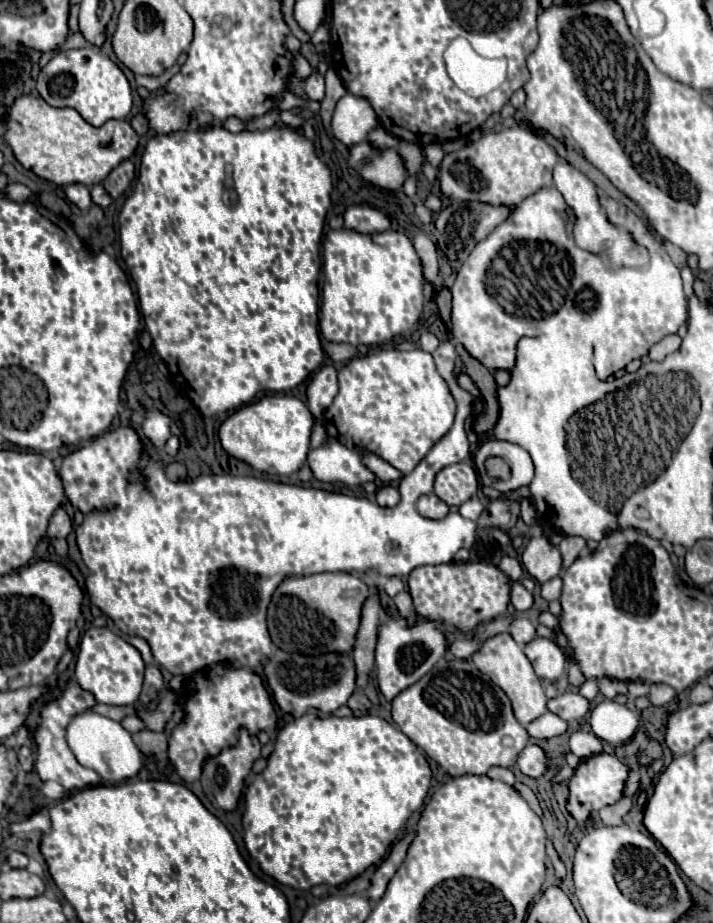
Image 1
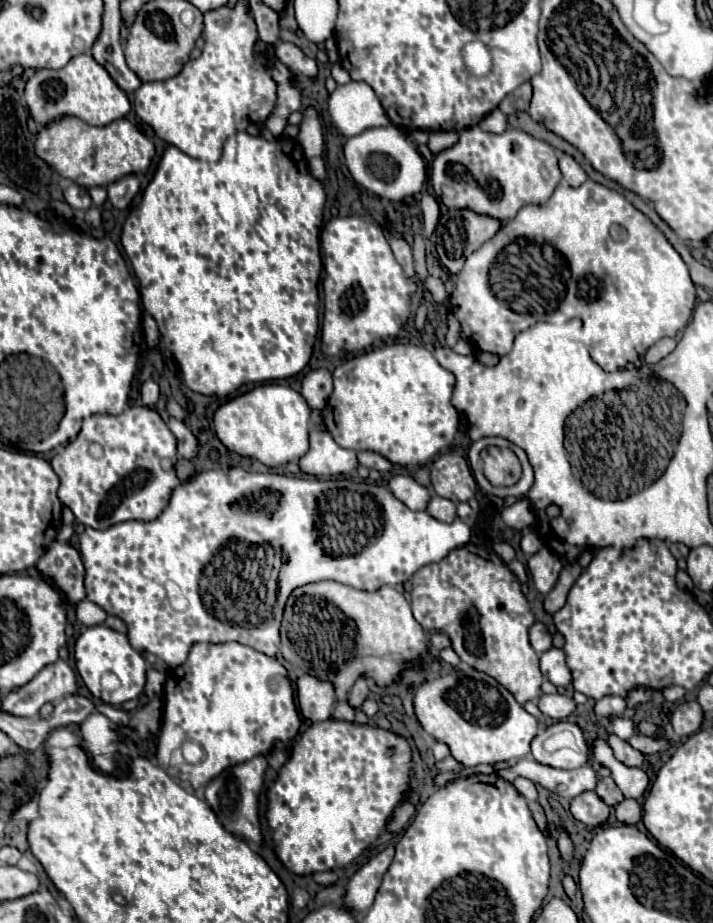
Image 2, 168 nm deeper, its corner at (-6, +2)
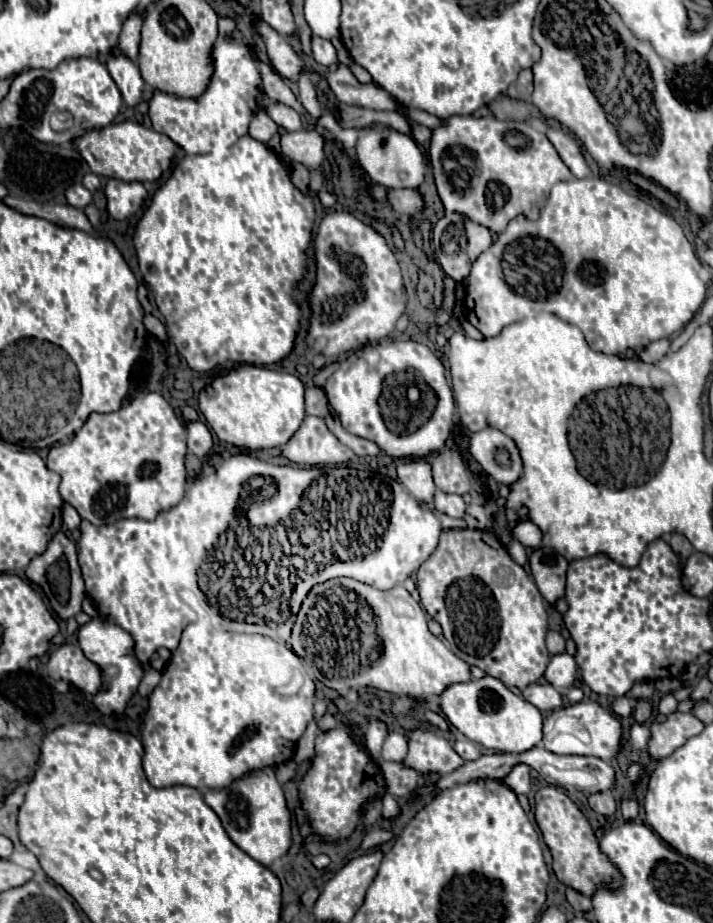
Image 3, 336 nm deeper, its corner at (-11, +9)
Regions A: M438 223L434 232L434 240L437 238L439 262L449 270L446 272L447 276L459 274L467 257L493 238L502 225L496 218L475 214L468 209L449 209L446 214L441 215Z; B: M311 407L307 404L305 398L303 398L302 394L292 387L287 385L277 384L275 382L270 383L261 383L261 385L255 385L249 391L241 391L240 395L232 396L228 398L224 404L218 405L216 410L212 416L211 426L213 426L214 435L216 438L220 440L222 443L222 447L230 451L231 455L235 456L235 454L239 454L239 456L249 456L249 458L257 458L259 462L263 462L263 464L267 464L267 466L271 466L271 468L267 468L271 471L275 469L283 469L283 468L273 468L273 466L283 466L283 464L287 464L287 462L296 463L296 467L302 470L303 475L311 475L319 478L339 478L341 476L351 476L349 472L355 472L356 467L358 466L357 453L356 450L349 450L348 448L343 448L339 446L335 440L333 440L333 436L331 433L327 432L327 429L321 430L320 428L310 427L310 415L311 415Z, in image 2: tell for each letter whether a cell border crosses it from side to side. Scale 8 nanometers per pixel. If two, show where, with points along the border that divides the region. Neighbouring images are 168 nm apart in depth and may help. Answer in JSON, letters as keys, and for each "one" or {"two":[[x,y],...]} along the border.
{"A":"one","B":{"two":[[311,428],[307,436],[308,448],[295,462]]}}

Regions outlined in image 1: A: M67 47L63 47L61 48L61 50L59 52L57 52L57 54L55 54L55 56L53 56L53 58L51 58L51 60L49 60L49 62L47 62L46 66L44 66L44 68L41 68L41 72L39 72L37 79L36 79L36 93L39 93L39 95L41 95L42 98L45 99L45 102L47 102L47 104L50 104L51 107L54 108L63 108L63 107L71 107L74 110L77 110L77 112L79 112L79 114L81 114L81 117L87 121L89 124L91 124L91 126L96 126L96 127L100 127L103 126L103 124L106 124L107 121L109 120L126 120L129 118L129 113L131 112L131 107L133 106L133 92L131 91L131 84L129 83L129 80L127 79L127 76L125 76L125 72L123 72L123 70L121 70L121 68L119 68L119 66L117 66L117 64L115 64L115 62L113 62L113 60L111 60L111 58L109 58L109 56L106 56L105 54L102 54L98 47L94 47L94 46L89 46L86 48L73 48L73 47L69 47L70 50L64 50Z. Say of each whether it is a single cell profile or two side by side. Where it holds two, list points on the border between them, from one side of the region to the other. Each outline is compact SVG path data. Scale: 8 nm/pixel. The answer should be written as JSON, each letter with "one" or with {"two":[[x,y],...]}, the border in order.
{"A":"one"}

